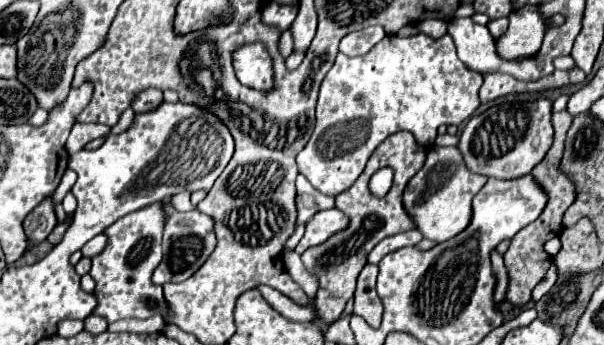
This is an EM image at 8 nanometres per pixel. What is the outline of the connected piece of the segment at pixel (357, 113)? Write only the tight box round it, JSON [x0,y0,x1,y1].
[298,33,483,197]

